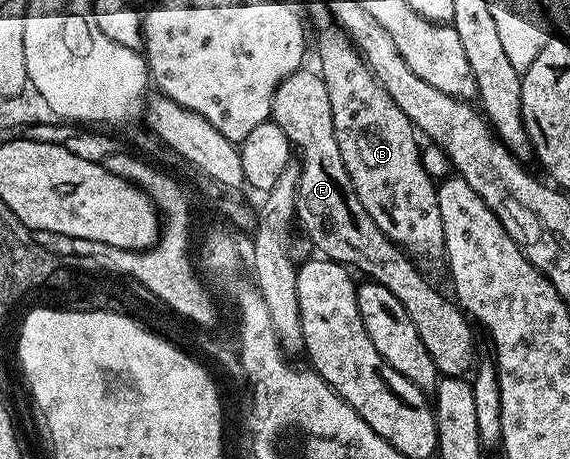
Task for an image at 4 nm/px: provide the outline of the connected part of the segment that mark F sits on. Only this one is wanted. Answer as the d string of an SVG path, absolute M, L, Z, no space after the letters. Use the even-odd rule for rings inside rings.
M300 68L282 80L274 92L270 112L280 131L288 135L300 162L297 224L300 229L302 225L323 258L356 271L358 269L370 275L375 284L388 287L392 295L404 304L410 324L416 327L418 337L441 376L469 374L478 357L469 318L451 298L446 299L428 283L420 273L420 267L388 240L384 231L372 223L372 215L364 211L364 203L360 203L360 195L356 195L356 187L344 167L344 159L340 159L340 147L332 127L332 102L328 99L328 87L324 87L322 74L310 69Z

